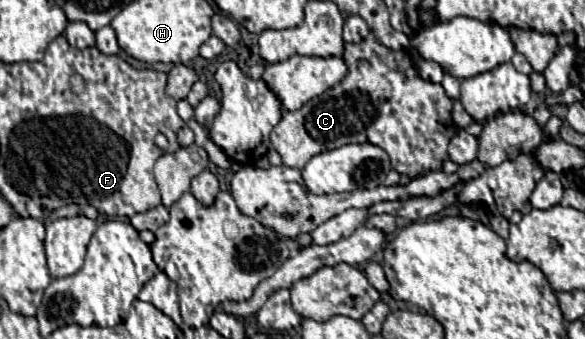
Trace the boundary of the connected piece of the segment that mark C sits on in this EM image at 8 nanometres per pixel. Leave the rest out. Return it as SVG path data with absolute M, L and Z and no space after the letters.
M369 33L367 39L363 39L359 45L345 43L343 53L349 73L347 77L337 83L335 87L327 89L323 95L307 101L297 111L287 111L281 121L271 131L271 145L281 155L283 165L303 169L307 161L313 155L319 155L329 149L343 147L347 143L373 143L379 145L387 155L391 157L391 165L395 171L409 175L411 179L439 171L443 161L447 161L447 145L451 137L455 135L457 127L451 119L451 99L445 95L441 85L435 85L431 81L423 81L415 69L415 63L407 51L391 51L385 45L381 45L373 33Z

